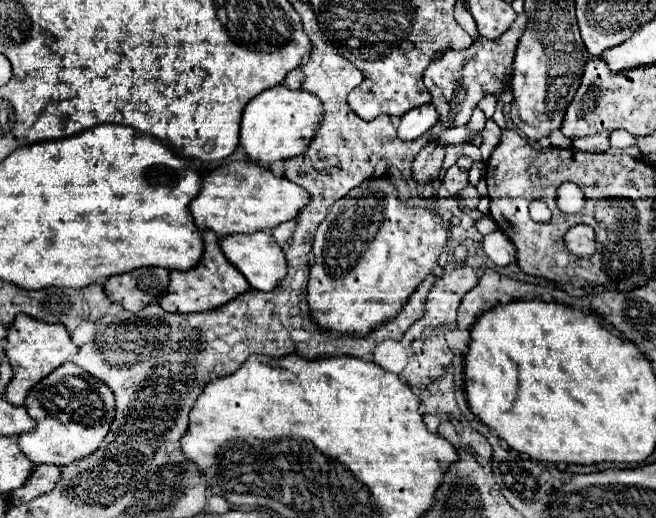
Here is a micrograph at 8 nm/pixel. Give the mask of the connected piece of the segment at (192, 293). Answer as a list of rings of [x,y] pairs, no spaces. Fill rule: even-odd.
[[[210,230],[202,232],[202,240],[204,240],[204,254],[200,258],[200,262],[182,272],[182,270],[172,270],[170,272],[170,284],[168,284],[168,292],[164,294],[164,298],[160,298],[160,306],[166,312],[204,312],[204,310],[212,310],[218,308],[222,304],[226,304],[228,300],[236,298],[238,294],[250,290],[248,282],[244,280],[244,276],[224,258],[222,250],[220,250],[220,240],[216,234],[212,234]]]

